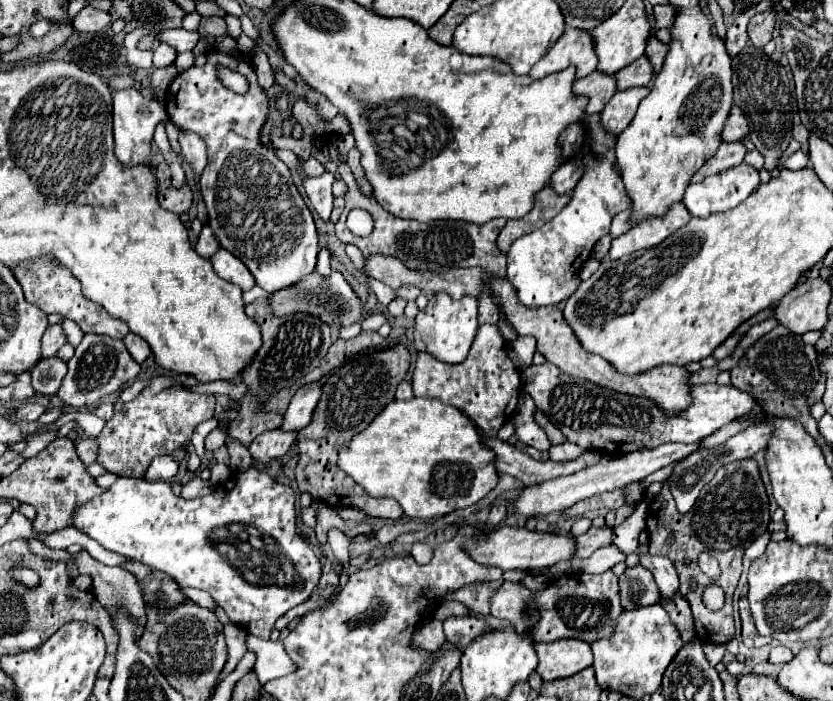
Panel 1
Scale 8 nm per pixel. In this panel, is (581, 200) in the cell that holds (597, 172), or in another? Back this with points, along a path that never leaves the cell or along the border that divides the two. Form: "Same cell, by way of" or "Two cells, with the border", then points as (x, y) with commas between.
Same cell, by way of (592, 177)

